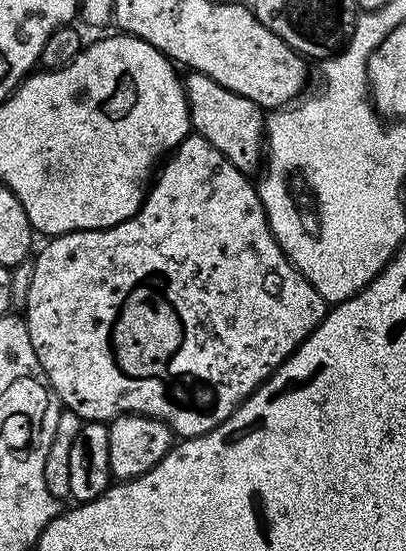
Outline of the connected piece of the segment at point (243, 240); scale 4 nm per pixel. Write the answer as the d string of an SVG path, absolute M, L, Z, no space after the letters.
M191 132L187 134L184 141L165 159L164 165L157 171L156 177L149 187L146 198L142 201L141 208L139 208L131 218L124 220L120 224L116 224L112 228L104 228L103 230L77 230L71 234L60 234L51 237L49 241L47 241L50 243L39 252L38 259L36 259L36 254L32 262L34 271L32 272L31 283L28 284L24 317L26 319L26 327L28 328L28 336L32 340L32 349L36 352L36 360L40 360L40 368L48 376L50 387L58 393L58 401L62 403L65 409L71 410L77 418L87 422L109 423L111 420L119 418L121 414L142 414L145 418L155 418L156 420L165 422L168 429L173 430L179 439L195 438L201 434L207 434L215 430L224 420L228 420L228 416L232 416L234 409L240 406L245 398L247 398L260 383L267 382L272 376L272 372L276 368L280 368L282 361L322 323L328 309L327 302L320 296L320 292L316 292L316 288L312 288L312 284L308 284L308 280L305 276L290 263L288 256L280 248L280 244L276 240L276 236L272 232L272 228L266 219L264 204L258 195L258 187L253 181L250 181L251 179L243 174L241 170L236 169L220 151L216 148L212 148L212 144L208 144L208 140L204 140L204 136Z

